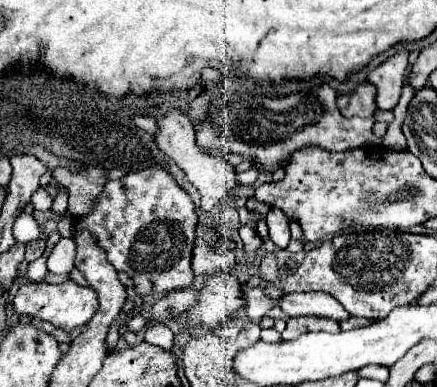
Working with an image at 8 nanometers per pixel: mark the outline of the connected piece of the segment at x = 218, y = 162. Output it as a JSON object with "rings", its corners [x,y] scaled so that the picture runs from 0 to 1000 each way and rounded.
{"rings":[[[407,284],[380,295],[375,305],[362,310],[362,346],[357,372],[362,382],[389,403],[426,450],[426,460],[435,465],[435,475],[444,475],[462,506],[462,543],[485,543],[503,517],[513,517],[522,501],[535,496],[535,486],[545,481],[545,460],[540,460],[540,439],[508,408],[508,403],[490,403],[467,393],[462,382],[453,382],[449,357],[444,357],[444,331],[439,315]]]}

